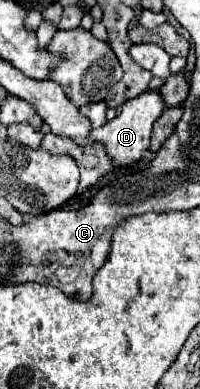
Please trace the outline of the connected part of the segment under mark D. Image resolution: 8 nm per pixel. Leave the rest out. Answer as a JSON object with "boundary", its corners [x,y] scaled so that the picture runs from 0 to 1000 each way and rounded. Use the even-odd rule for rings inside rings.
{"boundary":[[[730,231],[710,242],[690,242],[680,252],[640,257],[610,278],[600,293],[530,314],[510,329],[480,329],[470,339],[450,339],[450,355],[470,355],[480,365],[510,365],[540,386],[540,401],[570,411],[580,427],[640,427],[670,422],[680,411],[700,411],[720,401],[720,391],[740,386],[750,370],[750,339],[760,339],[760,319],[770,308],[810,293],[820,267],[810,267],[810,242],[790,231]]]}

